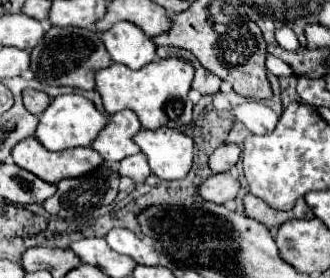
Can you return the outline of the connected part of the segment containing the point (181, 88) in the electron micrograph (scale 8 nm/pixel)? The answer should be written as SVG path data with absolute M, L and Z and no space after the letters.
M156 58L140 70L130 70L124 64L110 64L108 68L96 74L96 90L100 92L104 108L110 114L130 108L138 114L142 128L148 130L156 130L160 126L182 128L192 122L194 104L188 98L192 78L194 78L194 68L190 66L190 62L180 58L168 58L168 60Z

